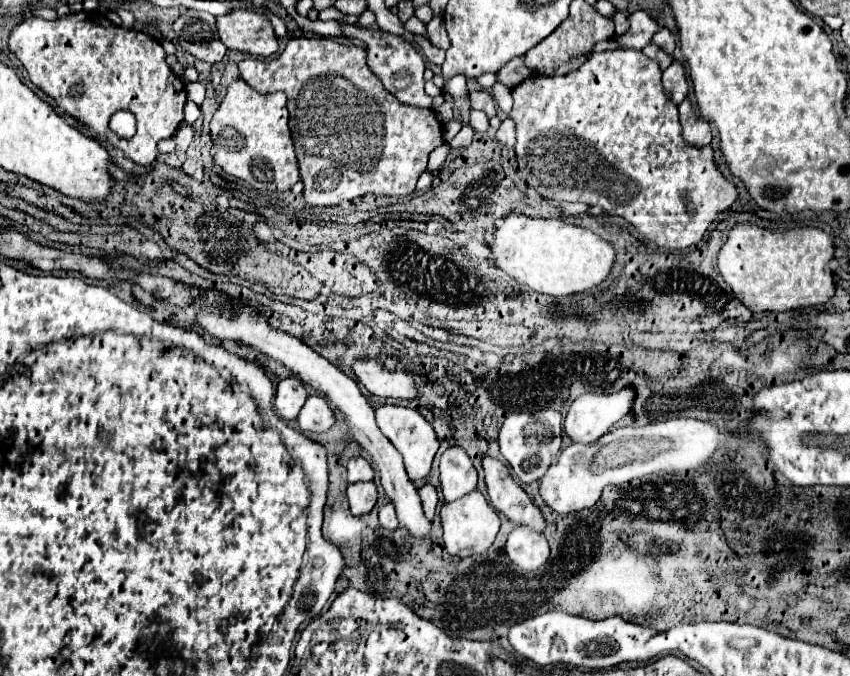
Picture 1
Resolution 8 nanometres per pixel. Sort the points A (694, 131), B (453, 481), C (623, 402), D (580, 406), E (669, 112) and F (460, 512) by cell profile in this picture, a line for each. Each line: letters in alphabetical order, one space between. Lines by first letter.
A
B
C D
E
F

